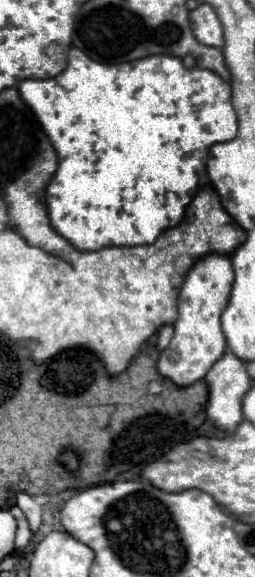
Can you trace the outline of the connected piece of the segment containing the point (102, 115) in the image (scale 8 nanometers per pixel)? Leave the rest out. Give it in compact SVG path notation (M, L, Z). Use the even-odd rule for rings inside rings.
M71 47L69 65L65 71L61 71L57 77L51 77L51 79L23 79L19 83L19 93L23 101L29 105L29 109L35 113L37 121L41 123L45 135L53 143L59 157L59 167L45 189L49 223L77 251L99 251L103 247L113 247L113 245L131 247L131 245L153 243L159 237L159 233L163 233L167 227L175 227L181 221L185 207L191 203L191 199L197 193L199 177L205 175L205 163L207 163L211 145L219 141L229 141L237 135L237 115L231 105L231 85L211 69L201 69L201 67L187 69L183 61L173 55L149 55L143 59L109 65L109 63L97 63L91 57L87 57L81 49Z

